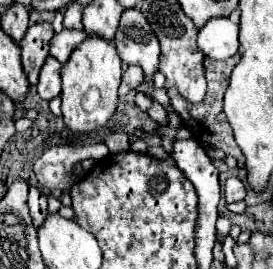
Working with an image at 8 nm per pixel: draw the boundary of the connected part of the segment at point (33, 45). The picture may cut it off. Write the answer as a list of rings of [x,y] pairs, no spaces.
[[[36,23],[28,27],[26,35],[20,41],[22,67],[26,71],[30,85],[38,83],[38,73],[44,65],[44,59],[48,57],[48,43],[52,35],[54,35],[52,23]]]

